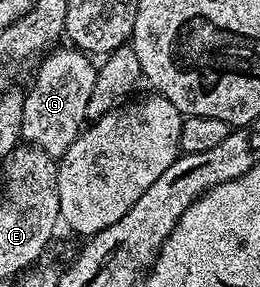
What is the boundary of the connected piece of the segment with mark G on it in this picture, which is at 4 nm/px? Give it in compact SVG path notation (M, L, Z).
M78 48L70 49L56 49L48 53L38 63L40 66L35 74L35 83L32 84L31 91L27 90L25 94L24 120L20 130L22 141L38 146L52 156L63 155L69 144L73 144L73 140L77 140L84 129L88 121L89 100L93 96L93 88L99 75L96 63L91 63L94 61L88 55Z

